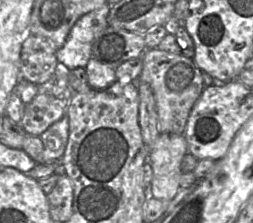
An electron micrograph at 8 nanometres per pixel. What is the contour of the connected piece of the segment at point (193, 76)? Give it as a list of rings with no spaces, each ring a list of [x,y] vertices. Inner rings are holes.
[[[158,48],[146,49],[141,58],[142,71],[139,80],[148,83],[154,93],[160,133],[184,135],[190,112],[205,88],[202,71],[193,59]]]

